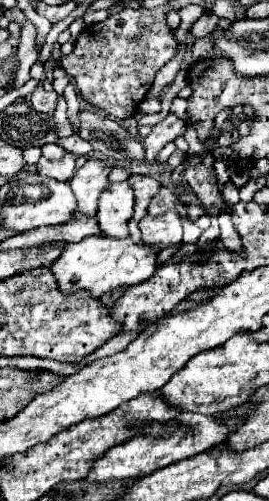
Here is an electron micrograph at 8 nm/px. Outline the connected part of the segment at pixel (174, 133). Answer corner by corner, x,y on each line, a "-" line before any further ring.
169,113
161,123
157,123
153,127
153,131
143,139
143,147
145,147
145,161
153,163
157,153
173,139
185,135
187,125
191,123
191,119
179,119
177,115

